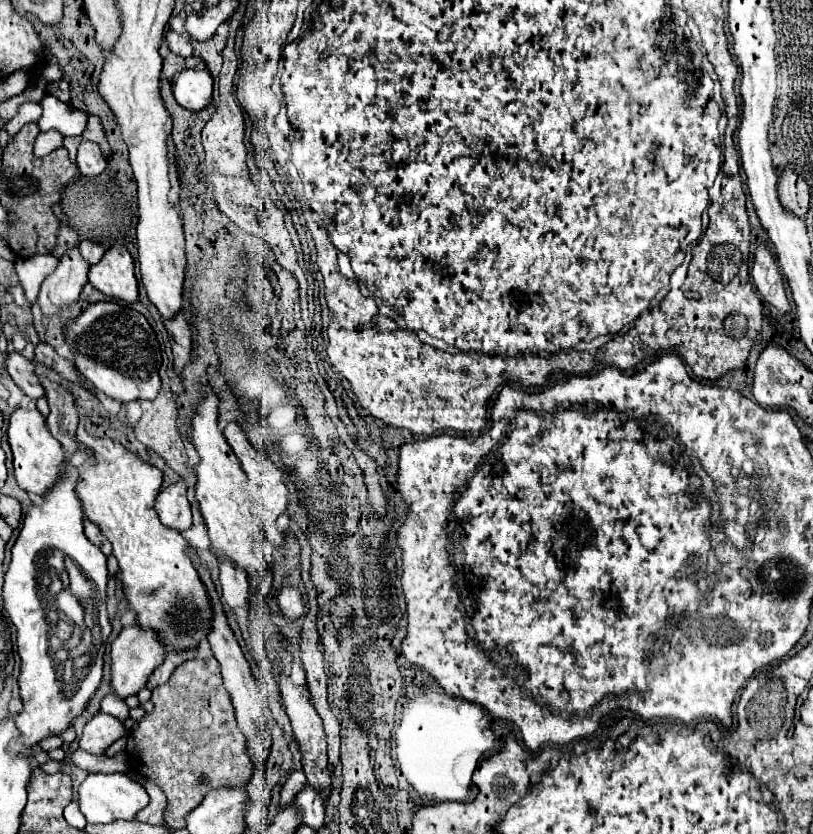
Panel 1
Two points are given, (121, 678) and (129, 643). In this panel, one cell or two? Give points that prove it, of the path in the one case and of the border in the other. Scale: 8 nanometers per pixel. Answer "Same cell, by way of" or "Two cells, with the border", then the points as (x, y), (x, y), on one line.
Same cell, by way of (125, 661)

